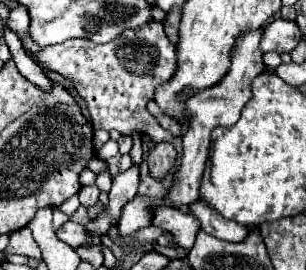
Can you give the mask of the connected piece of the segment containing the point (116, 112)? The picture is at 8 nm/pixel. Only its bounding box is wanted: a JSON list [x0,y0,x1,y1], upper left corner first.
[34,21,178,141]

